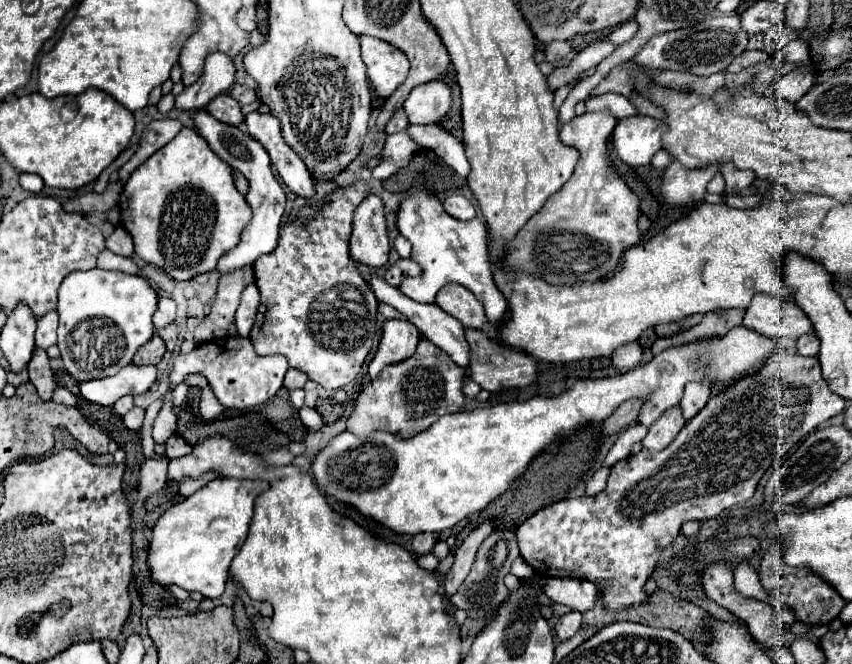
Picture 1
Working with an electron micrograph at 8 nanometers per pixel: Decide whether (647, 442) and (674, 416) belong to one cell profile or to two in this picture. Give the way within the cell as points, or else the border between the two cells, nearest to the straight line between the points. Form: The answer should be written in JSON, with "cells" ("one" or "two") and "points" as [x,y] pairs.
{"cells":"one","points":[[654,441]]}

